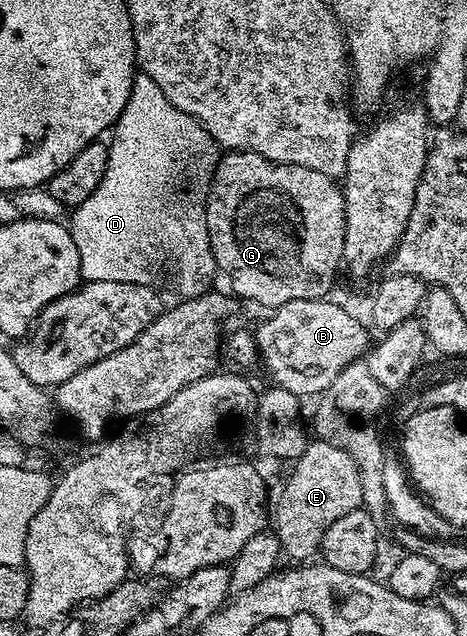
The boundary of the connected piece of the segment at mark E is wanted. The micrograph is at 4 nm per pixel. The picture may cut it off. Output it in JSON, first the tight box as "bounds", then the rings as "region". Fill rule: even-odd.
{"bounds":[273,438,362,562],"region":[[[318,438],[308,443],[292,468],[295,469],[283,484],[283,493],[279,496],[275,512],[273,508],[273,531],[283,547],[283,556],[291,559],[288,561],[311,562],[320,555],[325,530],[362,505],[361,474],[357,462],[353,462],[341,446],[333,446]]]}

